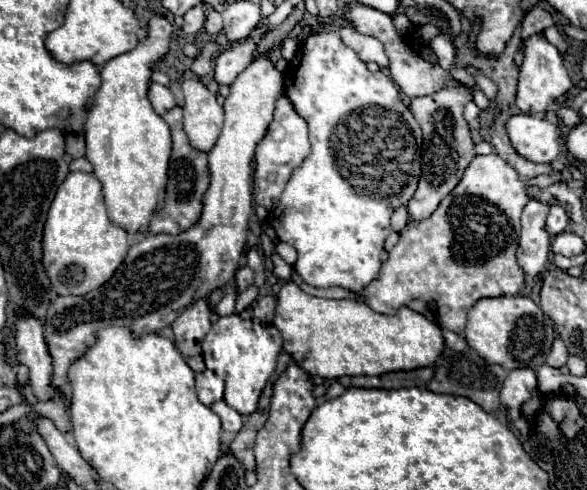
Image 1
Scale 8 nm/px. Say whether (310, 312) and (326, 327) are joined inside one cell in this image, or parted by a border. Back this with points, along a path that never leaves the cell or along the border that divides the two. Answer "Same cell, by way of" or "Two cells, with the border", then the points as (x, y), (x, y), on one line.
Same cell, by way of (317, 321)

